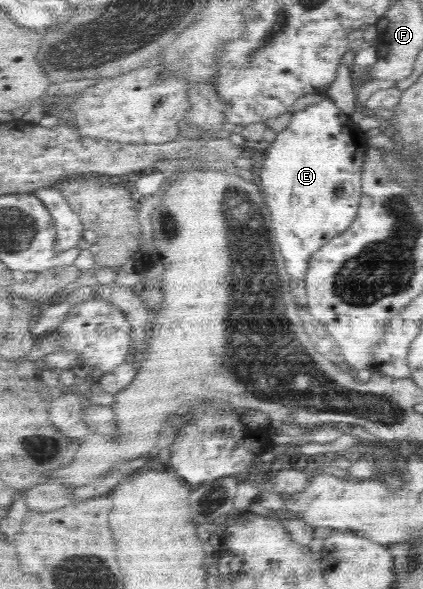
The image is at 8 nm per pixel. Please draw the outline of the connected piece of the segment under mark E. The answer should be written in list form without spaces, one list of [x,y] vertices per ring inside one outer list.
[[[326,96],[319,103],[293,112],[286,129],[276,135],[274,142],[263,144],[262,148],[264,164],[257,183],[265,194],[265,204],[268,205],[272,217],[272,228],[276,233],[281,256],[286,260],[288,274],[294,280],[292,290],[298,300],[302,300],[297,304],[307,306],[303,280],[308,270],[310,255],[354,222],[361,197],[362,162],[370,146],[367,145],[363,131],[358,129],[346,113],[341,112],[332,98]]]

